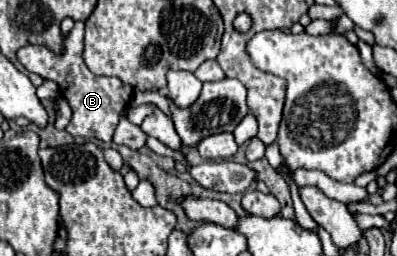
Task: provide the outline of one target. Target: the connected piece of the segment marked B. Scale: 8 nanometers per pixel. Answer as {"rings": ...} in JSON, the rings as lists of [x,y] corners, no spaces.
{"rings":[[[76,22],[74,28],[64,36],[64,50],[52,52],[48,46],[36,46],[28,44],[18,50],[18,62],[28,70],[44,80],[52,80],[60,86],[62,96],[68,100],[72,108],[72,118],[66,130],[72,136],[86,136],[86,138],[98,138],[104,142],[110,142],[116,130],[116,124],[124,112],[124,108],[130,104],[134,88],[130,84],[124,84],[120,78],[106,78],[92,74],[84,60],[82,60],[82,44],[84,40],[84,22]]]}

